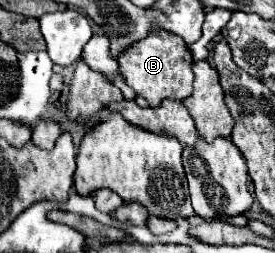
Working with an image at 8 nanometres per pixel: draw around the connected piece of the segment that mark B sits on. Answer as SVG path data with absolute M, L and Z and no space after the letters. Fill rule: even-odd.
M151 31L145 39L133 43L133 47L127 47L125 53L117 57L117 63L119 75L123 75L125 83L133 87L137 95L145 97L151 107L161 105L165 99L183 101L193 91L193 57L187 45L169 31Z

